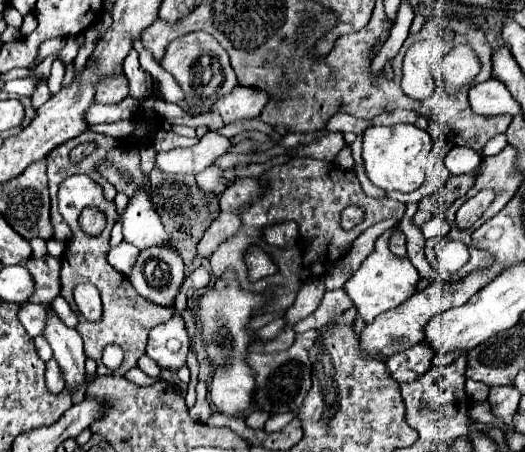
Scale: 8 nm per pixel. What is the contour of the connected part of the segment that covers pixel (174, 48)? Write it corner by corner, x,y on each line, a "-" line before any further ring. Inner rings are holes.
192,32
192,34
186,34
186,36
182,36
182,38
172,40
172,42
168,44
168,48
166,48
166,54
164,54
160,66
174,76
174,80
178,82
178,86
180,86
182,92
184,92
184,100
186,100
192,108
194,108
194,106
202,106
202,108
208,108
208,110
216,110
214,102
216,102
218,98
222,98
224,94
230,94
230,92
236,88
236,84
238,84
238,82
236,82
236,74
234,74
234,70
232,70
232,66
230,66
230,60
228,60
226,50
224,50
214,38
210,38
210,34
206,34
206,32
-
202,54
210,54
210,56
218,58
220,68
222,68
222,74
224,74
224,82
220,84
218,92
216,92
214,96
210,96
210,98
204,98
204,100
200,100
200,98
194,94
194,90
192,90
192,68
194,68
194,64
198,62
198,58
200,58

